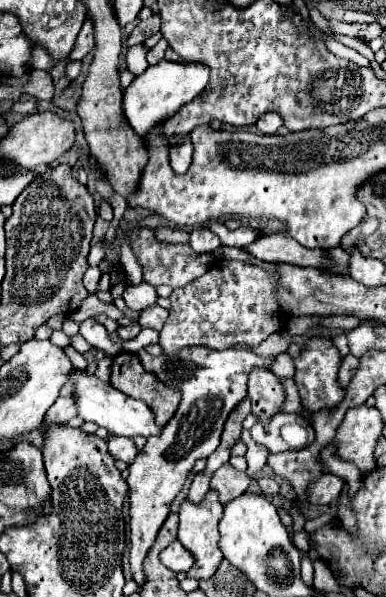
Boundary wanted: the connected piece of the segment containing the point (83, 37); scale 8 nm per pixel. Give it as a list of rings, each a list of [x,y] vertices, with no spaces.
[[[87,19],[77,35],[77,41],[75,41],[75,47],[71,49],[71,55],[67,55],[67,63],[73,63],[73,61],[81,61],[91,49],[93,49],[93,25],[91,21]]]

